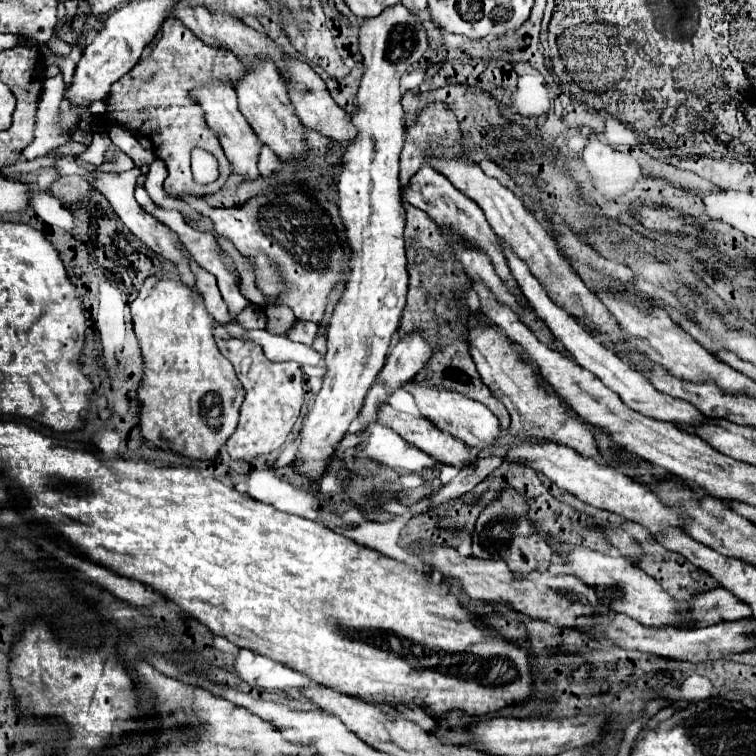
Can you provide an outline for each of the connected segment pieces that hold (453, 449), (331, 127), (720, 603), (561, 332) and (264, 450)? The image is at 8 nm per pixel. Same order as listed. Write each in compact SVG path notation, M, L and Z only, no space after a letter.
M381 404L377 410L377 422L391 428L405 442L427 452L431 458L439 460L441 464L463 468L463 466L475 464L477 460L475 450L471 450L457 438L443 434L437 426L427 422L427 418L403 414L403 412L393 410L389 404Z
M289 58L289 82L285 82L285 84L289 90L291 104L293 104L295 112L299 114L305 128L315 130L315 132L319 132L331 140L337 140L341 144L351 144L351 140L357 136L357 128L351 124L351 116L335 104L335 100L329 96L325 82L313 72L313 68L309 64Z
M715 588L703 594L701 598L693 600L691 616L699 620L697 622L699 626L713 626L725 620L751 618L753 614L751 614L751 608L743 600L733 596L729 590Z
M503 242L503 250L505 250L505 256L507 256L507 262L509 262L509 268L515 276L515 280L523 286L523 294L525 298L529 300L529 304L533 306L533 310L537 312L537 316L551 328L551 332L555 334L557 340L561 340L565 344L567 350L571 350L575 362L579 362L579 366L587 368L589 372L593 372L599 380L605 382L605 386L609 386L631 410L639 412L639 414L647 414L649 418L659 418L659 420L665 420L665 422L685 422L685 424L701 424L703 422L703 414L699 414L699 410L695 410L691 404L679 400L679 398L671 398L659 390L655 390L647 378L643 378L643 374L639 374L637 370L633 370L625 360L621 360L619 356L611 354L609 348L605 348L601 342L597 342L587 330L583 330L579 326L579 322L575 322L565 310L561 310L557 304L553 304L553 300L547 296L547 292L543 290L543 286L537 282L537 278L527 270L527 264L521 262L511 246L507 242Z
M215 338L215 342L221 354L233 364L235 374L247 392L239 426L227 440L227 452L233 460L253 462L257 456L275 452L287 442L303 406L303 372L297 362L271 362L255 342L221 338Z

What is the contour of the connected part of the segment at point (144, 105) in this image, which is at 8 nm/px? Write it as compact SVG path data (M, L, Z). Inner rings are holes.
M167 18L163 24L165 24L165 32L161 34L151 56L141 58L129 74L125 74L121 80L113 84L111 94L105 100L107 104L105 128L109 126L109 122L121 124L133 134L137 132L147 136L153 142L153 146L161 150L157 152L157 156L165 162L169 170L165 178L167 194L175 196L179 192L193 192L197 196L207 198L209 194L217 192L225 184L225 180L231 174L231 168L223 154L219 138L209 130L203 108L191 96L191 90L205 84L207 80L217 80L217 78L235 88L239 84L239 78L243 78L245 74L245 66L231 52L217 50L203 44L179 20ZM195 146L205 148L207 152L213 152L213 156L219 160L221 176L213 184L207 184L207 186L195 184L191 176L189 152Z

